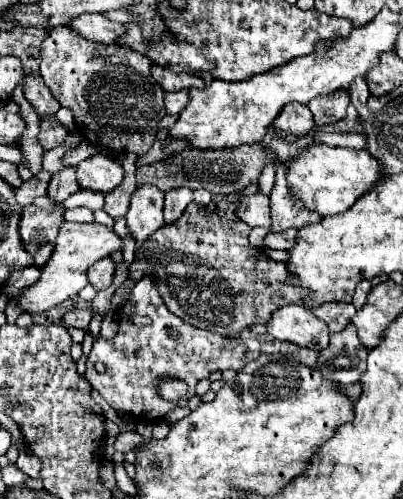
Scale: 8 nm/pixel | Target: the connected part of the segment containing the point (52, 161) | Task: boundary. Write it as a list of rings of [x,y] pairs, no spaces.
[[[60,145],[60,147],[52,149],[52,151],[46,151],[46,153],[44,153],[44,169],[46,169],[50,175],[54,175],[54,173],[60,171],[60,169],[66,169],[68,165],[62,161],[62,157],[64,157],[70,149],[72,149],[72,147]]]

